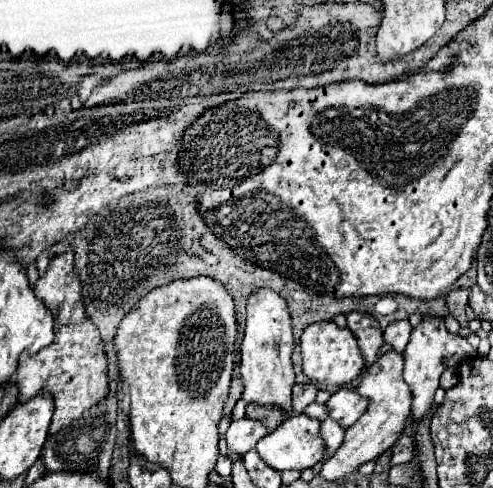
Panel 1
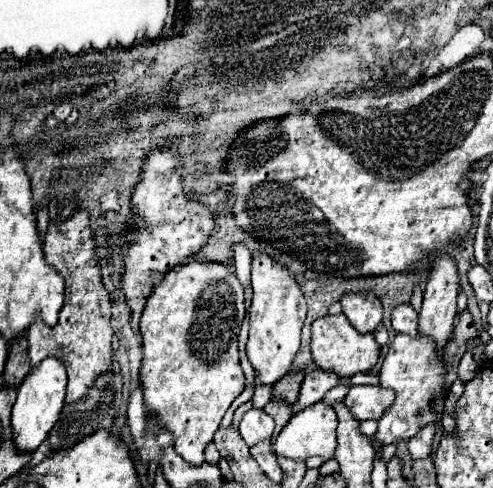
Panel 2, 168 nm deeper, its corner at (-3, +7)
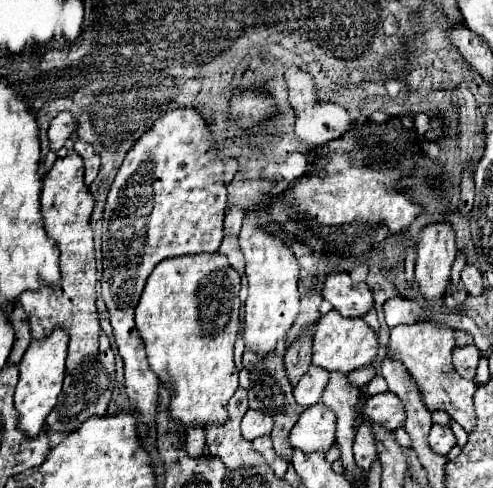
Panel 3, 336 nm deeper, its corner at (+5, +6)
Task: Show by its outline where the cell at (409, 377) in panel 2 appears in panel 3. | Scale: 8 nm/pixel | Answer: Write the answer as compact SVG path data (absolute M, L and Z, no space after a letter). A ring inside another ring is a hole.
M422 318L414 326L396 326L390 334L388 350L404 362L410 374L416 378L416 384L422 392L424 406L432 410L448 412L468 434L476 428L476 412L472 404L472 396L476 392L476 384L464 380L456 374L452 366L452 348L454 348L454 328L432 324L428 318Z

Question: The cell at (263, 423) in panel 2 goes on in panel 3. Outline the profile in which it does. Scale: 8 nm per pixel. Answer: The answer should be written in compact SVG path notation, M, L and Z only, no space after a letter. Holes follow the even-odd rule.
M248 410L242 420L242 436L246 440L254 440L258 436L270 434L272 426L274 426L274 420L268 414L264 414L260 410Z

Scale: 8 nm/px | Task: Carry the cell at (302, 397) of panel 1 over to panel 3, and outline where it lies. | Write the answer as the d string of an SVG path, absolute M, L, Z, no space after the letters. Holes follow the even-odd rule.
M310 366L310 370L294 386L296 402L300 406L304 406L304 408L308 408L312 404L318 404L326 384L328 384L328 372L324 368L320 368L320 366Z

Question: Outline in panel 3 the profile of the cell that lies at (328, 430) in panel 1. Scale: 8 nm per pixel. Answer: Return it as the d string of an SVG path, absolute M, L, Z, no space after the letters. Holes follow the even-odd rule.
M364 422L360 428L358 428L358 434L356 434L356 440L354 440L354 458L356 458L356 464L368 472L374 458L376 458L376 446L374 446L374 438L372 438L372 428L368 422Z

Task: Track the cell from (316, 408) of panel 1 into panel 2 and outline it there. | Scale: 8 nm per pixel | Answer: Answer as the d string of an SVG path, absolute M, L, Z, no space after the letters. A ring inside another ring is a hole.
M340 383L340 385L336 385L334 389L330 389L330 391L324 395L322 401L324 401L326 405L334 405L334 403L338 403L338 401L344 399L344 395L348 393L348 389L350 389L350 387L348 387L346 383Z

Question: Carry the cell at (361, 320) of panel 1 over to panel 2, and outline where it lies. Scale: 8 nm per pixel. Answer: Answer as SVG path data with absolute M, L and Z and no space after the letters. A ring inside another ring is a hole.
M372 293L344 295L340 299L344 315L360 333L374 333L382 323L382 303Z

